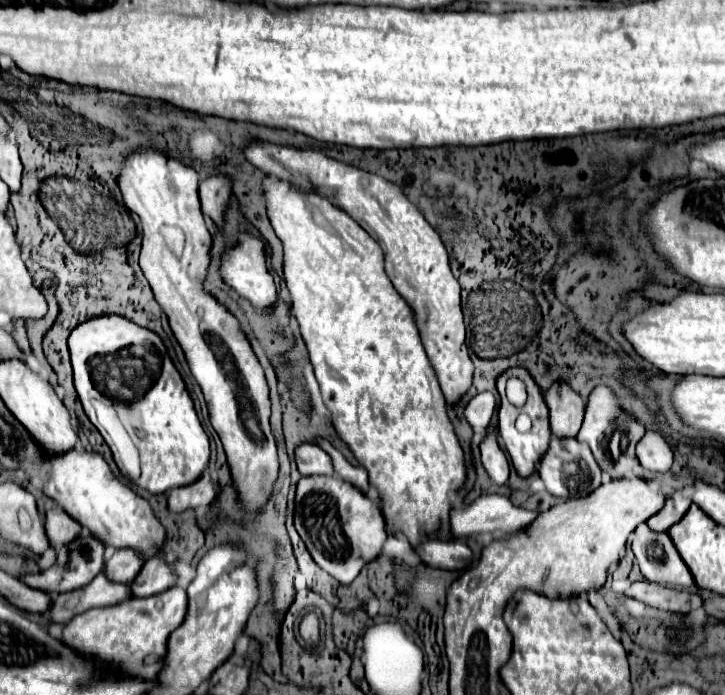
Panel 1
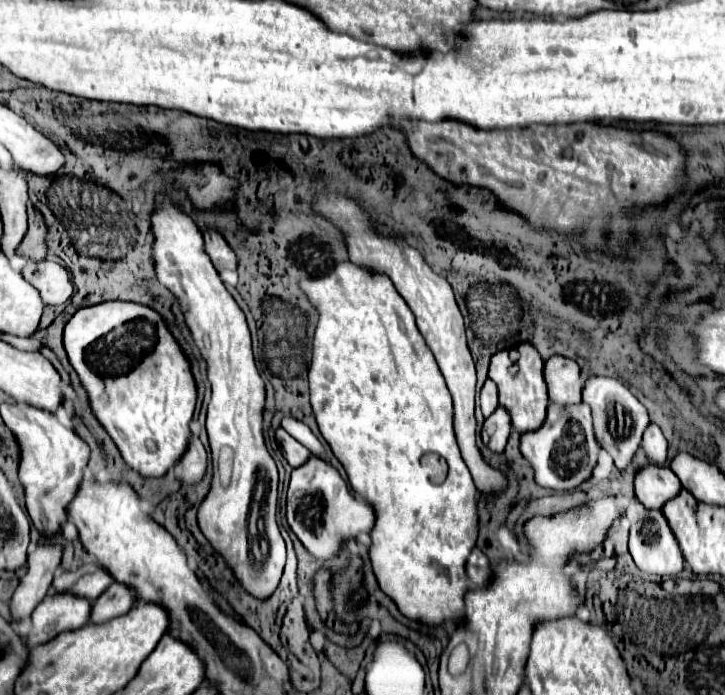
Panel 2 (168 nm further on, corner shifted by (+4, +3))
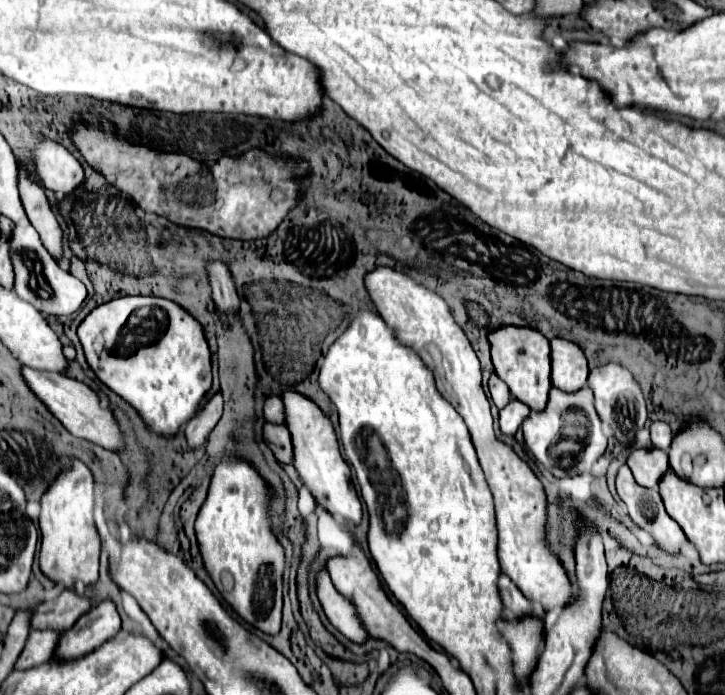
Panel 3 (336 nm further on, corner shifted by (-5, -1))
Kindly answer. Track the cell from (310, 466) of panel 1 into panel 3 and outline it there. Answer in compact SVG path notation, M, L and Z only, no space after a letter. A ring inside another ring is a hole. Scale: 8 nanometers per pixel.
M265 424L265 442L269 444L269 448L273 450L273 454L277 456L277 460L281 464L293 464L293 442L291 442L291 434L285 426L277 426L277 424Z

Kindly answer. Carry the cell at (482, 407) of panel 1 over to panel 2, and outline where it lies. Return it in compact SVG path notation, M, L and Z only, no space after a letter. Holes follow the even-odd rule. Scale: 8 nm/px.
M488 378L488 382L484 382L482 392L480 392L480 406L482 406L482 414L488 418L496 408L498 408L498 388L496 384Z

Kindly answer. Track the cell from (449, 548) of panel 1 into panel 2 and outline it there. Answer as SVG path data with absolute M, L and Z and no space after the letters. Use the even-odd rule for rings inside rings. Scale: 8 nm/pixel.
M478 548L470 554L468 564L466 564L466 572L468 572L472 588L488 586L488 580L492 578L492 564L490 564L490 574L488 574L488 562L490 560Z

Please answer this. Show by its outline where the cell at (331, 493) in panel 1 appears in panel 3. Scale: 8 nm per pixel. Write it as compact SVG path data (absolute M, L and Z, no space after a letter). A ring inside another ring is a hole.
M285 392L283 402L287 410L287 428L293 436L293 448L295 448L293 464L303 484L309 488L319 508L323 508L329 514L339 514L343 520L351 522L353 526L359 526L363 520L363 506L351 484L351 470L339 454L337 436L333 432L331 420L303 394Z

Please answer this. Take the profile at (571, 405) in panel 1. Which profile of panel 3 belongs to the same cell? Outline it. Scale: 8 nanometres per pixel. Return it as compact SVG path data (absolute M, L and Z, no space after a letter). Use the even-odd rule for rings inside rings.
M553 338L551 340L551 382L559 390L573 394L587 384L589 368L587 358L581 348L569 340Z

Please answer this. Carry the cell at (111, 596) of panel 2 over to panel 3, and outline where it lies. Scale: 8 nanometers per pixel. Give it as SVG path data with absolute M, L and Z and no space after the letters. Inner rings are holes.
M103 600L91 612L83 614L61 636L55 656L79 658L81 654L95 650L101 642L107 642L121 630L121 618L113 600Z

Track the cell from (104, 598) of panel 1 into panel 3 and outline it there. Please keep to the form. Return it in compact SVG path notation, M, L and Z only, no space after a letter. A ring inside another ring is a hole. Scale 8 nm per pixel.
M31 630L29 640L15 664L17 670L27 670L31 666L39 666L41 662L47 662L57 648L57 642L61 638L61 632L57 630Z

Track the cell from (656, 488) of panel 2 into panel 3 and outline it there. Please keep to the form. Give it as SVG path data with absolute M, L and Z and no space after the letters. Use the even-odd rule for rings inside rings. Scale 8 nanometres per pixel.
M657 448L635 450L629 456L627 466L631 468L635 480L641 486L645 486L645 488L659 488L661 478L669 470L669 460L667 460L667 454L663 450L657 450Z

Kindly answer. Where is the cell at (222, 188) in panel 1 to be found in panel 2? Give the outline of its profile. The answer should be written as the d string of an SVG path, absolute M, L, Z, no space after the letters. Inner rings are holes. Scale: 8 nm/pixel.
M216 230L204 232L204 250L208 252L208 256L218 272L220 270L236 270L236 254L232 252L228 242L224 242Z

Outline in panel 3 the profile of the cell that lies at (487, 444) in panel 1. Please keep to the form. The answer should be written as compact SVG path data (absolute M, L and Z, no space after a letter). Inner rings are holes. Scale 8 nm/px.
M511 400L501 412L499 412L499 428L505 436L515 436L515 432L519 430L523 418L529 416L529 408L519 402L519 400Z

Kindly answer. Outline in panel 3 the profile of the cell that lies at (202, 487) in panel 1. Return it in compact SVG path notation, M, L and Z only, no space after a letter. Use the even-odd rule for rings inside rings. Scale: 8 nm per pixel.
M221 394L213 396L185 426L185 438L191 450L199 450L207 444L207 438L223 414Z

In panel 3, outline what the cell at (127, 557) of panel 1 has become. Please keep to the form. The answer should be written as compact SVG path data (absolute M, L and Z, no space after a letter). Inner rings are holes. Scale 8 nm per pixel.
M65 588L57 598L37 604L37 610L33 610L31 628L69 630L81 614L91 610L93 602L95 600L89 596L79 596L73 588Z

